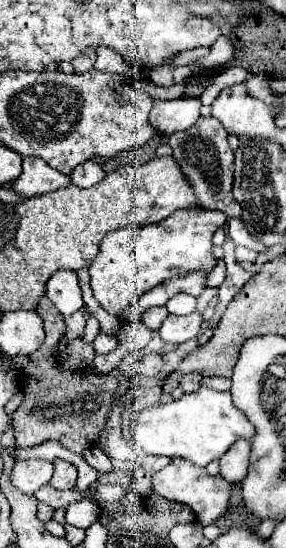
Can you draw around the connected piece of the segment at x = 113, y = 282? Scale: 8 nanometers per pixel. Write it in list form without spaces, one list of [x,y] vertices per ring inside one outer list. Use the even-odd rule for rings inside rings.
[[[179,209],[173,215],[169,215],[167,219],[153,223],[151,229],[119,229],[119,231],[111,231],[107,233],[101,243],[99,243],[99,253],[93,259],[91,267],[89,267],[89,275],[91,275],[91,287],[93,293],[99,295],[99,305],[111,313],[111,315],[119,315],[121,311],[133,307],[139,297],[153,289],[155,285],[167,281],[169,277],[175,275],[185,275],[189,271],[211,271],[213,265],[217,263],[215,257],[211,255],[211,235],[215,233],[217,227],[225,225],[227,217],[221,211],[205,211],[205,209]]]

